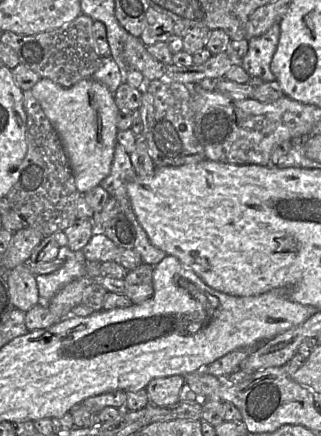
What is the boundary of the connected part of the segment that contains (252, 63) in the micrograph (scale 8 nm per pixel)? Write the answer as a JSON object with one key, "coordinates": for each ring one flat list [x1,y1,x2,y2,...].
{"coordinates":[[275,23,265,34,249,40,248,52,242,67,251,77,259,77,264,82,276,79,271,70,271,61,280,38,280,25]]}

